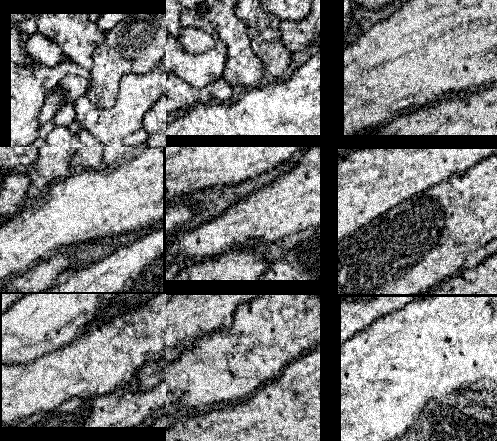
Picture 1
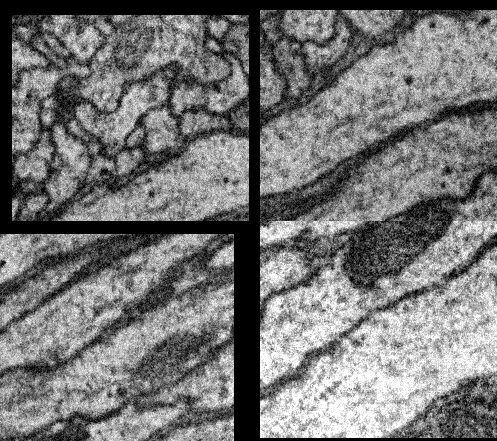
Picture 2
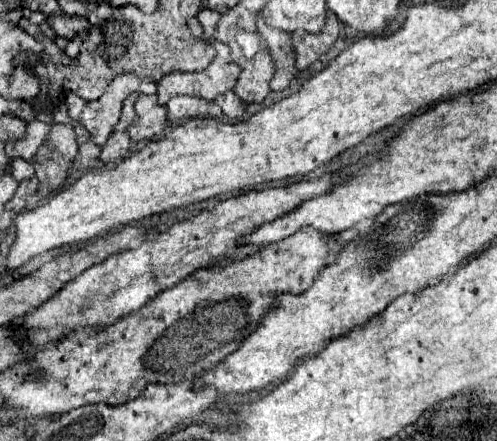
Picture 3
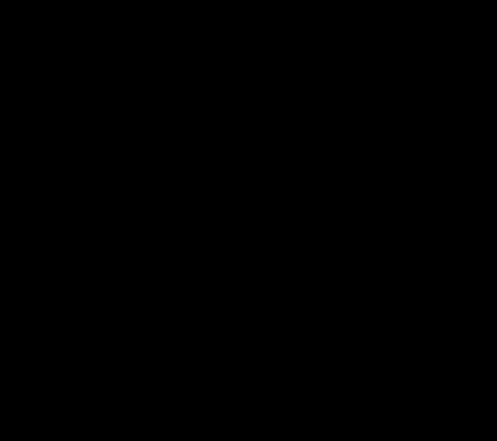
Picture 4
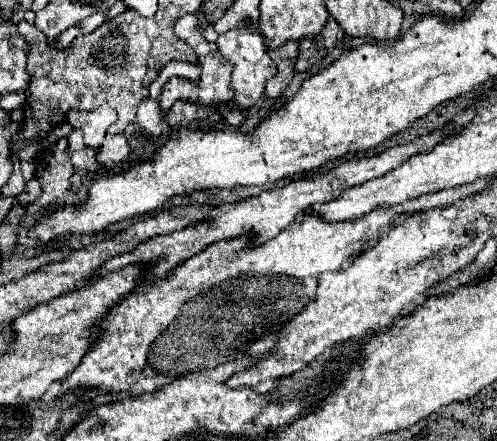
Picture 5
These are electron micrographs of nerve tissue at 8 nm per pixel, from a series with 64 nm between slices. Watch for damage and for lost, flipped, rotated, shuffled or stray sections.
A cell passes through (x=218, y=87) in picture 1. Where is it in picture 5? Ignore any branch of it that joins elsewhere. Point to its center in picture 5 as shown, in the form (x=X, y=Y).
(x=231, y=113)

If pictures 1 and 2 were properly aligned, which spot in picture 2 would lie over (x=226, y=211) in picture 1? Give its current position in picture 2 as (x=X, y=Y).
(x=223, y=239)

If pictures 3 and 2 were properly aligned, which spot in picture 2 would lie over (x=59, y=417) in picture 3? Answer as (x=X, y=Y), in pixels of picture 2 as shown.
(x=44, y=430)

